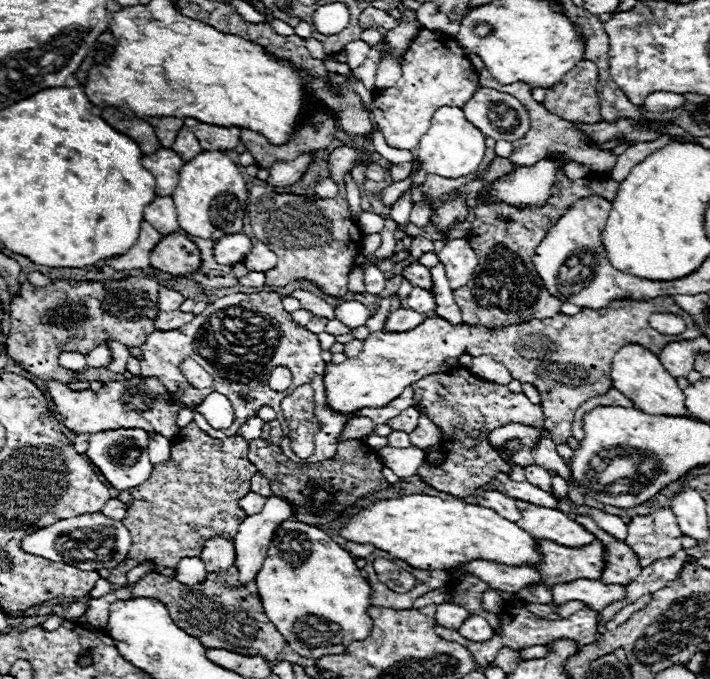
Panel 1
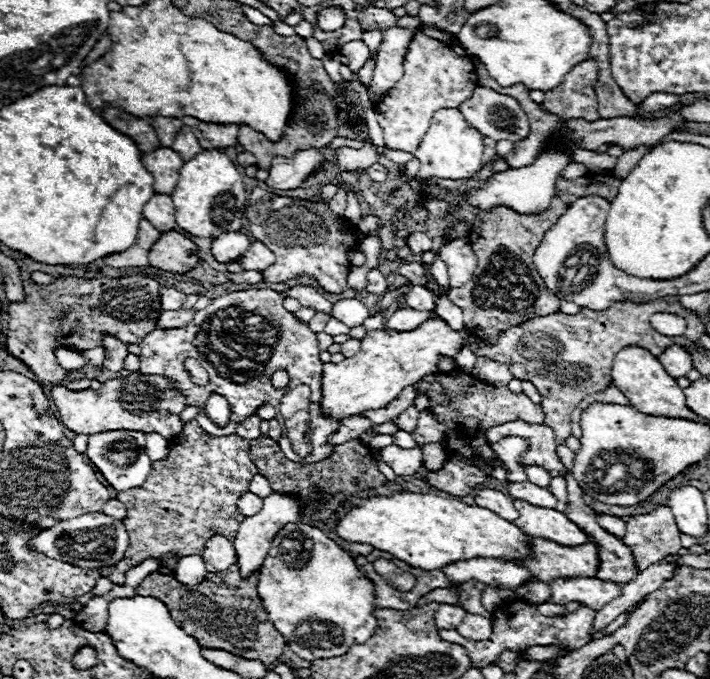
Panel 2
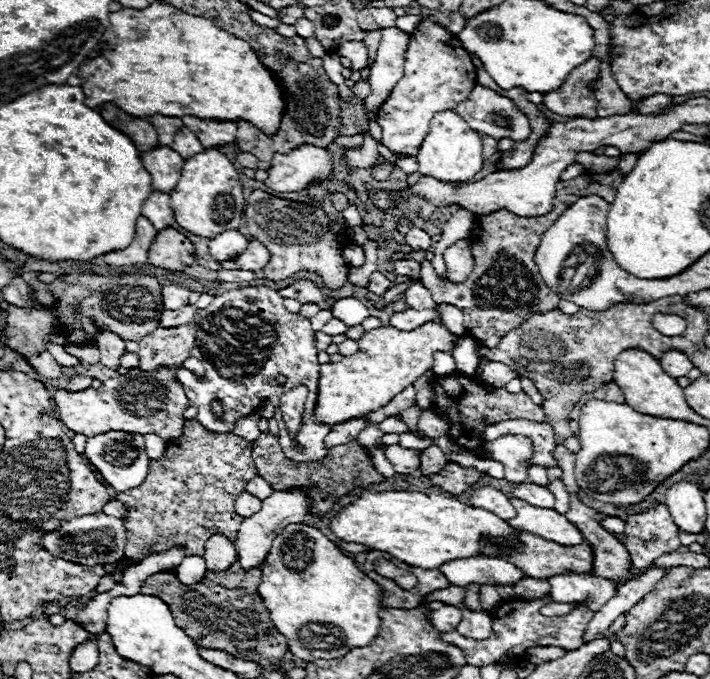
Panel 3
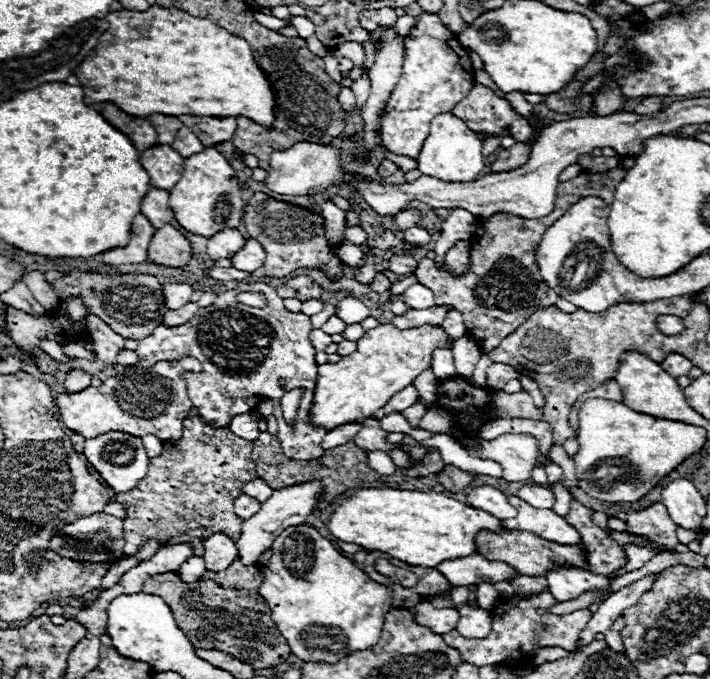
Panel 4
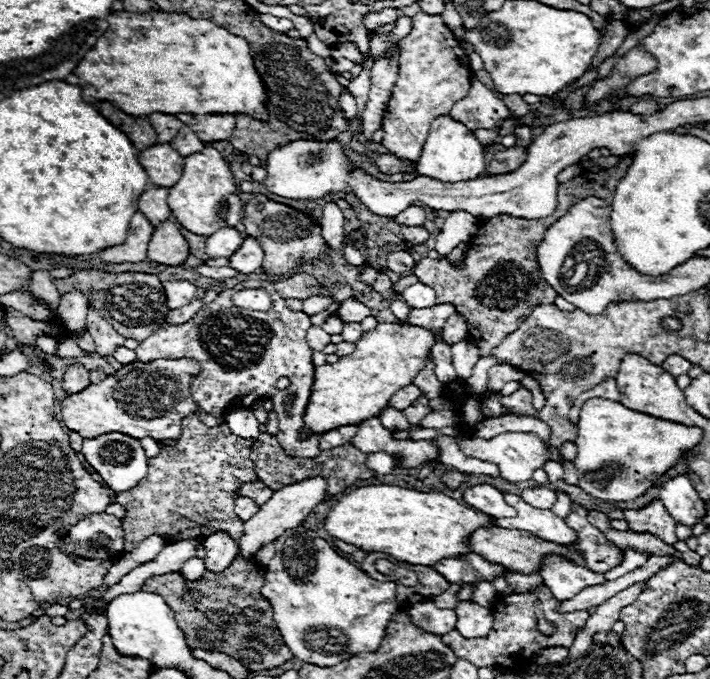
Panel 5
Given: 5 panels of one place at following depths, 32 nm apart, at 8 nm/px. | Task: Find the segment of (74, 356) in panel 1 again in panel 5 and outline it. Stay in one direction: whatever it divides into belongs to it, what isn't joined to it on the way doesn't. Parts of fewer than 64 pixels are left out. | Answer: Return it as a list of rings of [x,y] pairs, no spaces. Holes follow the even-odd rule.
[[[38,336],[36,340],[37,347],[55,357],[59,357],[57,354],[57,341],[48,336]]]

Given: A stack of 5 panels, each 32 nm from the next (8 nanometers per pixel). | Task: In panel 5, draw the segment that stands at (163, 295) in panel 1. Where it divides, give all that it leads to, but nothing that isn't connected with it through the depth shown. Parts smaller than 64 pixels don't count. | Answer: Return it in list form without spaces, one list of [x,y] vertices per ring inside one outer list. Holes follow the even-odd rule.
[[[178,280],[178,282],[166,282],[164,284],[164,294],[166,294],[166,304],[168,308],[180,308],[192,302],[192,296],[198,288],[192,286],[188,280]]]

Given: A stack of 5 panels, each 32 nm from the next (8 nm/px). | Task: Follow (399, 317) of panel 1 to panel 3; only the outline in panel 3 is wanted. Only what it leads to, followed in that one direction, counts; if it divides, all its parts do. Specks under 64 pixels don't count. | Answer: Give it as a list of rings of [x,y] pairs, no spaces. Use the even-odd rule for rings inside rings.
[[[436,308],[432,310],[404,310],[404,312],[394,312],[388,326],[394,326],[398,330],[412,330],[412,328],[418,328],[422,326],[424,322],[430,322],[430,320],[442,320],[440,314],[436,312]]]

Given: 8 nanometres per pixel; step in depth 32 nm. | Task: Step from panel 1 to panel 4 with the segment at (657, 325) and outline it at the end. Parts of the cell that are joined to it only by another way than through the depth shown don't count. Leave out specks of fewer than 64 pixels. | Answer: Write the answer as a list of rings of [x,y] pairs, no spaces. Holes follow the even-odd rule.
[[[662,316],[662,318],[656,318],[656,326],[658,326],[664,334],[680,334],[680,332],[684,330],[682,318],[674,318],[674,316]]]

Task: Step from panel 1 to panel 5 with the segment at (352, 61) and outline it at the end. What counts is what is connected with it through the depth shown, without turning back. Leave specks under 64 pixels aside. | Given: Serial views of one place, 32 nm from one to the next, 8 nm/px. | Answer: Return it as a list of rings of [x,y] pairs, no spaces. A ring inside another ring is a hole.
[[[350,42],[348,44],[336,44],[332,48],[332,58],[348,58],[354,64],[362,64],[362,54],[360,54],[358,46],[350,44]]]

